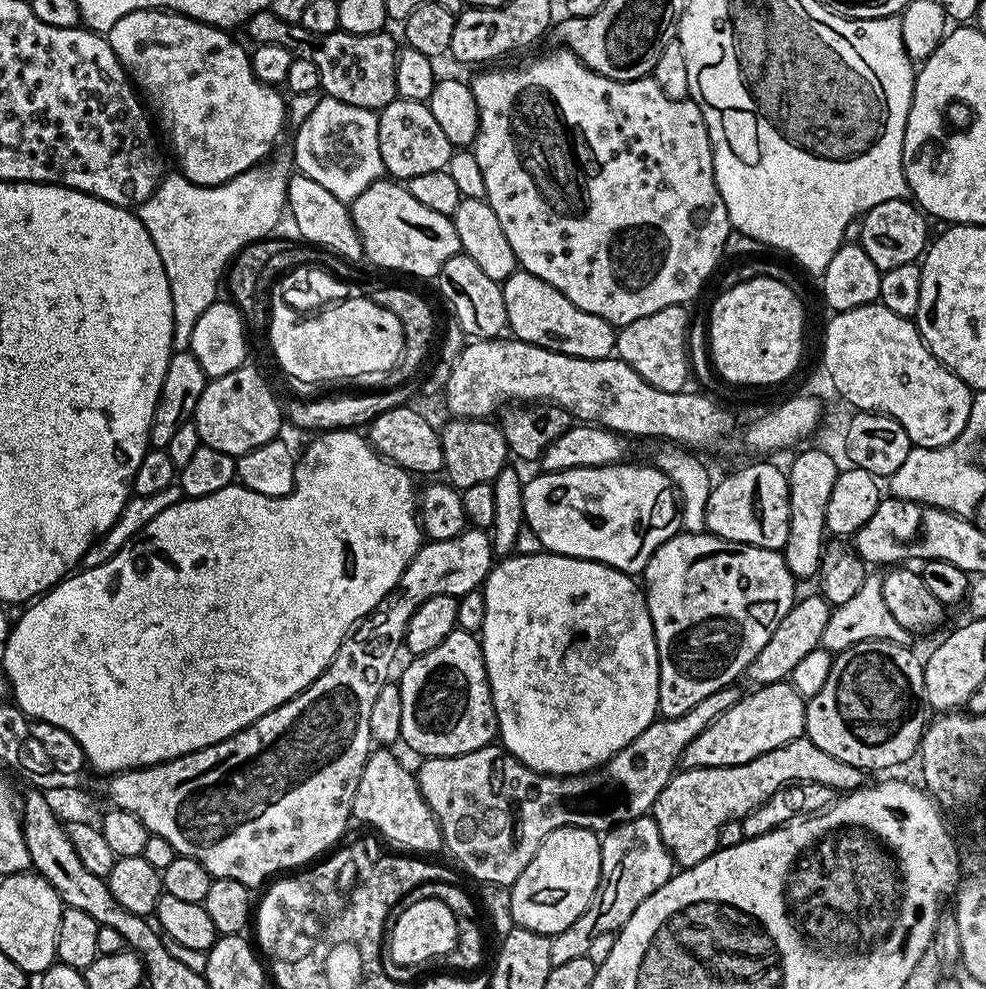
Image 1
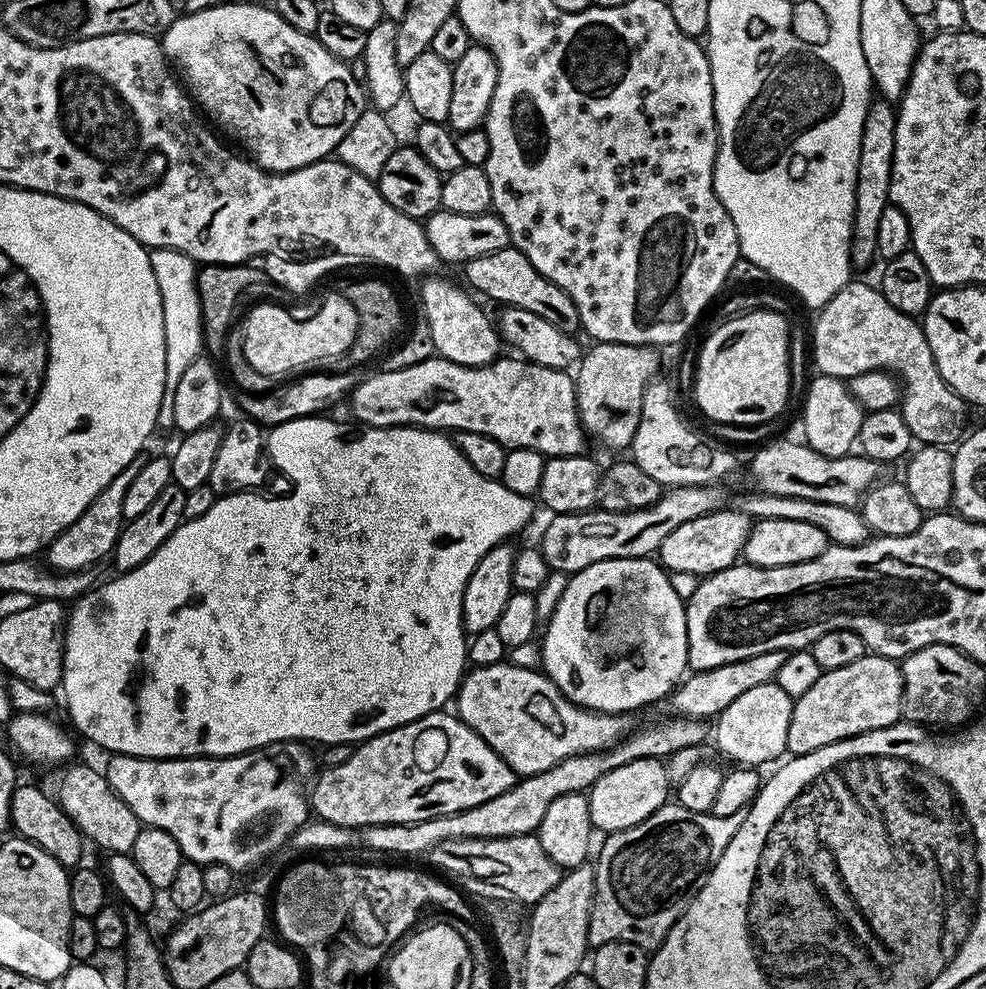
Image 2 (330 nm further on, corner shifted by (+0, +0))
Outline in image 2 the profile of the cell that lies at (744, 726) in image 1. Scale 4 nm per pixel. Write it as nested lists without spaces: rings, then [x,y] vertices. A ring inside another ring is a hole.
[[[660,758],[631,760],[626,766],[618,766],[602,778],[587,793],[593,829],[611,834],[638,826],[650,814],[654,814],[669,799],[670,785],[665,761]]]

